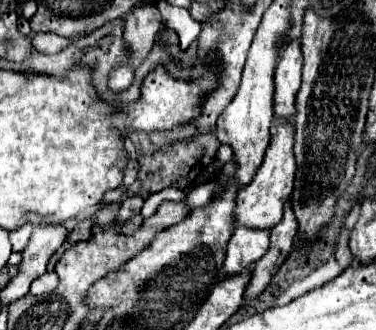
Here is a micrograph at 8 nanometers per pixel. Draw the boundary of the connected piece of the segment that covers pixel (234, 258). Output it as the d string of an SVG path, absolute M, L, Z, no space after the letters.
M236 227L226 247L224 273L238 273L256 263L268 251L268 243L270 243L268 229Z

